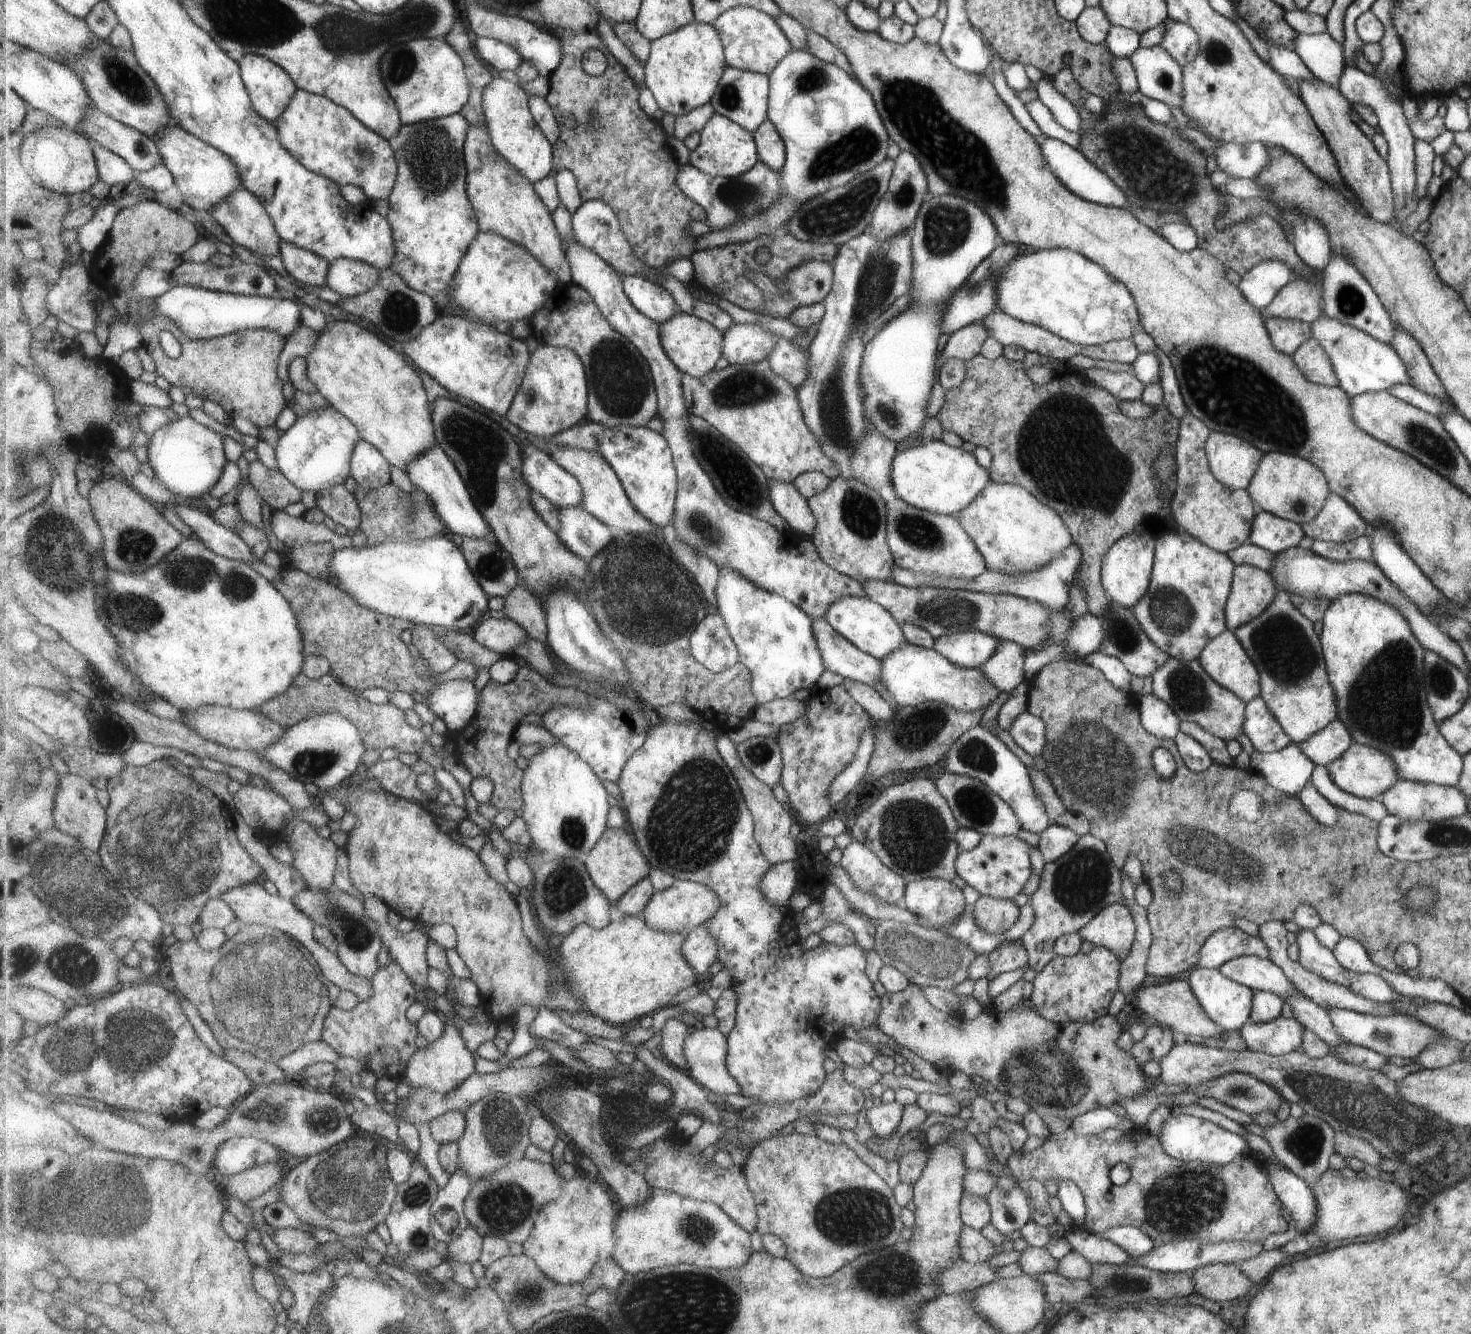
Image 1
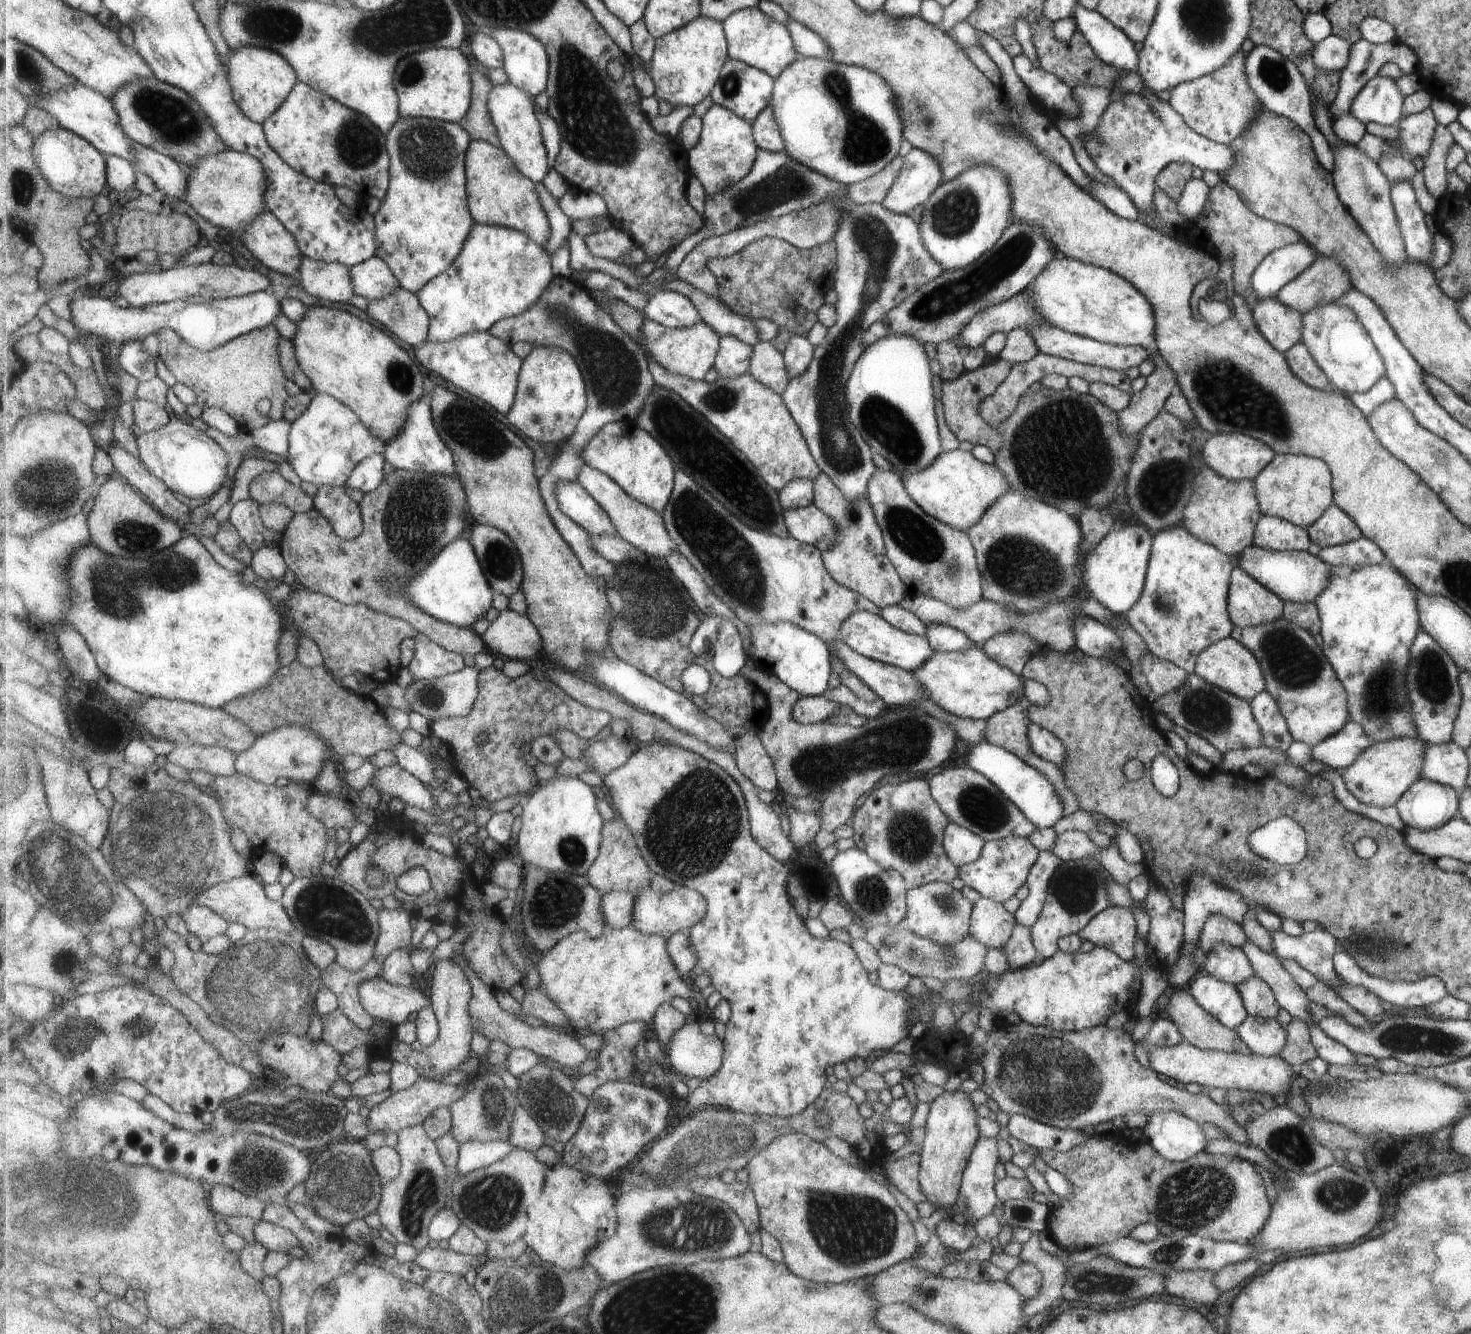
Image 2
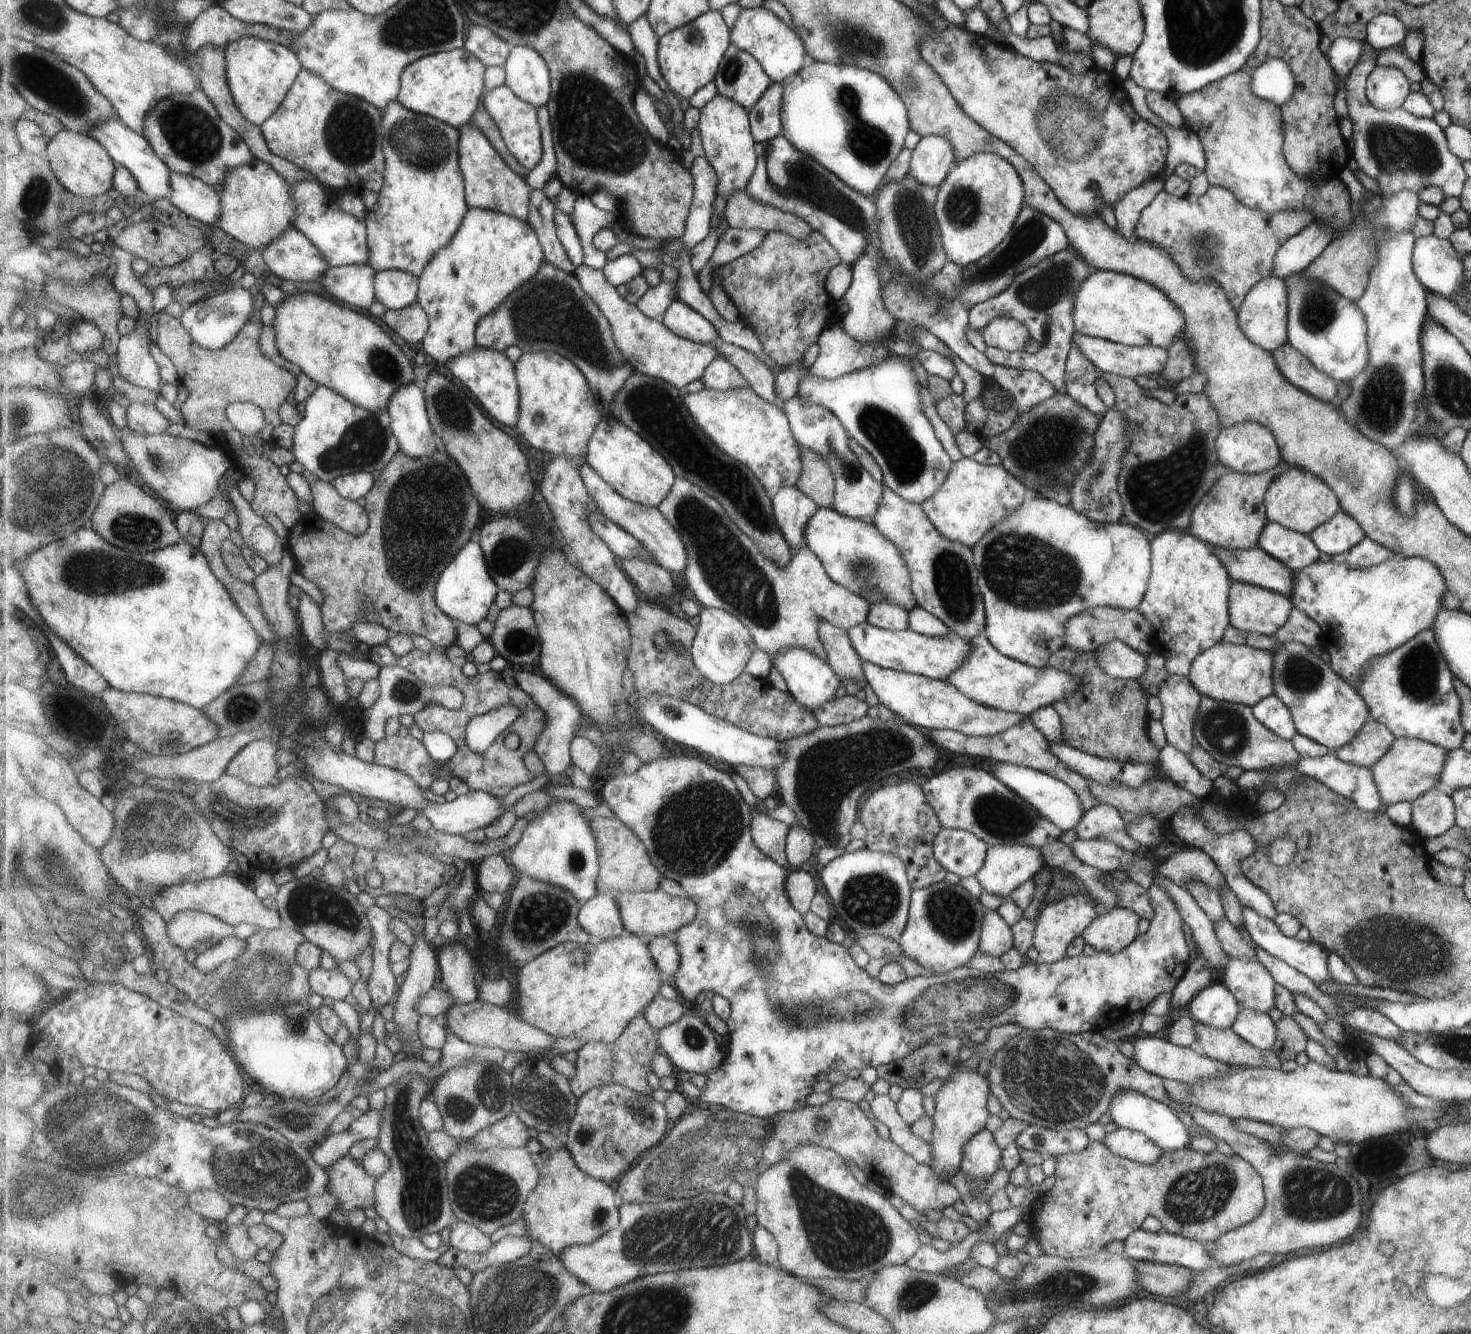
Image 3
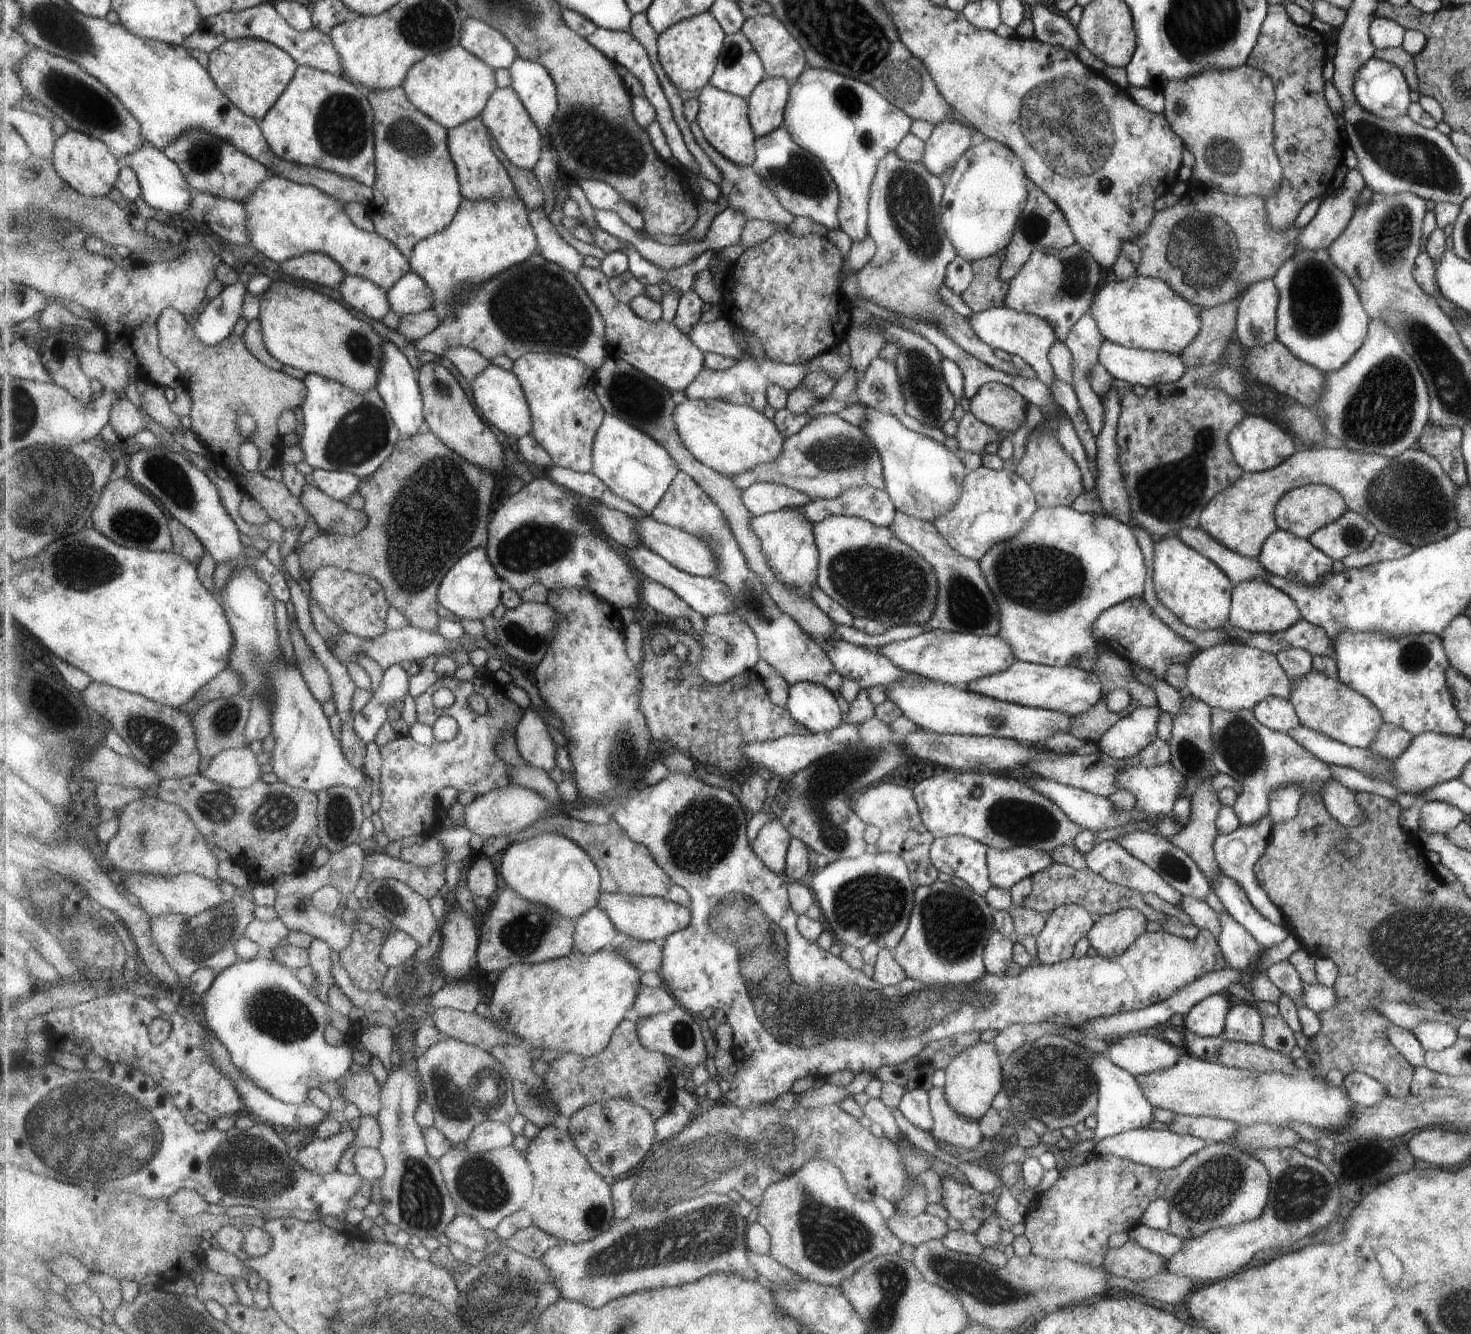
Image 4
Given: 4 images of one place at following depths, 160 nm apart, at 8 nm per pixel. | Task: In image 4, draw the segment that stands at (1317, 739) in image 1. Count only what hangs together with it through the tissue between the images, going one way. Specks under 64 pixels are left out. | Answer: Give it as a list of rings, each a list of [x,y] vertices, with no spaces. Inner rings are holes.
[[[1383,723],[1373,742],[1366,749],[1392,760],[1405,752],[1411,740],[1412,734],[1405,729],[1391,723]]]

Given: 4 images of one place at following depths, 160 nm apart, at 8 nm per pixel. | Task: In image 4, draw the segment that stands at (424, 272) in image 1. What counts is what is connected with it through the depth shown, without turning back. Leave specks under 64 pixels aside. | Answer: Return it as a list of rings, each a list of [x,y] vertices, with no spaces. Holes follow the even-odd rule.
[[[395,87],[389,90],[385,89],[375,89],[370,91],[368,94],[369,100],[373,105],[373,110],[375,111],[374,118],[374,129],[376,132],[376,183],[374,184],[374,199],[369,204],[369,210],[371,212],[372,219],[374,220],[376,227],[375,232],[377,234],[384,236],[387,240],[393,241],[393,244],[396,244],[401,252],[407,257],[410,258],[412,255],[413,249],[416,247],[416,244],[447,228],[449,224],[452,223],[452,220],[455,218],[457,212],[459,212],[461,203],[464,202],[464,196],[462,193],[461,183],[458,176],[458,170],[450,152],[448,150],[448,128],[445,128],[445,125],[439,124],[436,120],[433,120],[432,117],[427,116],[424,112],[421,112],[420,108],[417,108],[407,96],[405,87]]]

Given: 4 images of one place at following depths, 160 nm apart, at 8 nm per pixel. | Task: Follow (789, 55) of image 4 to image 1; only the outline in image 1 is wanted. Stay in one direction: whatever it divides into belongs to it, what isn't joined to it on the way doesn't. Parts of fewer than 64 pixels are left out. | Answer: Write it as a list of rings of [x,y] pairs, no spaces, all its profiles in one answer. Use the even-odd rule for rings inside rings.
[[[741,5],[729,9],[713,25],[717,27],[724,42],[729,67],[770,75],[776,70],[781,60],[795,50],[774,18],[769,13],[757,10],[755,7]]]

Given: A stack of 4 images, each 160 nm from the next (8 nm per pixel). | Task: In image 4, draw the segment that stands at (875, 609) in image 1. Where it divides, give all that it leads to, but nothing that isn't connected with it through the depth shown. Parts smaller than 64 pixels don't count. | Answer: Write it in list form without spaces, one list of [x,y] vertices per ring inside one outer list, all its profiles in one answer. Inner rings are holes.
[[[941,629],[923,631],[907,640],[893,641],[875,649],[893,664],[932,681],[965,686],[974,680],[1004,671],[1017,662],[1012,646],[997,635],[945,632]]]

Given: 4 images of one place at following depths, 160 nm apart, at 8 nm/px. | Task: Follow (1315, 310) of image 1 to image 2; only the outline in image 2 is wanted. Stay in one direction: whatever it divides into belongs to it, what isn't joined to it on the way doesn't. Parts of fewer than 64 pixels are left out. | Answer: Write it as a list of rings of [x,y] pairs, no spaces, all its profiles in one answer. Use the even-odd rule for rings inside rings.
[[[1317,256],[1296,279],[1285,284],[1275,298],[1277,302],[1289,306],[1303,316],[1311,308],[1333,303],[1333,300],[1341,298],[1349,288],[1352,286],[1341,262]]]

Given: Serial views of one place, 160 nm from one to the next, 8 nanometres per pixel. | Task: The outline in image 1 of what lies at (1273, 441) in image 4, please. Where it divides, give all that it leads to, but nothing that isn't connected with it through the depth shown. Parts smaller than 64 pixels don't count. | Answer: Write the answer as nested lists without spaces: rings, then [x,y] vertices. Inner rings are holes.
[[[1210,431],[1203,447],[1212,475],[1230,489],[1245,489],[1263,456],[1241,437],[1219,431]]]

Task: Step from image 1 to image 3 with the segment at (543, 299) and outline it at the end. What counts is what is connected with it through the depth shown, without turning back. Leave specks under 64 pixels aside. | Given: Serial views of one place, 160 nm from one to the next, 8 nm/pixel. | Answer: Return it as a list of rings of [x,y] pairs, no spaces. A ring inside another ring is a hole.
[[[471,208],[456,235],[440,248],[420,274],[417,302],[428,312],[430,327],[422,340],[426,354],[446,365],[475,347],[478,320],[489,315],[545,262],[544,248],[528,220],[493,209]]]

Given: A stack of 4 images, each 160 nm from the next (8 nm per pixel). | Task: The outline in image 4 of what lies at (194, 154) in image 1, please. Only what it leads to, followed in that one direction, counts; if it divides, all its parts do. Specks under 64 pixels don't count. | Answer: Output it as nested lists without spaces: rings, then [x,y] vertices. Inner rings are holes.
[[[273,174],[245,204],[250,244],[279,264],[305,253],[325,253],[334,258],[347,274],[373,281],[386,291],[412,270],[410,259],[393,241],[357,226],[345,202],[316,186],[300,185]]]

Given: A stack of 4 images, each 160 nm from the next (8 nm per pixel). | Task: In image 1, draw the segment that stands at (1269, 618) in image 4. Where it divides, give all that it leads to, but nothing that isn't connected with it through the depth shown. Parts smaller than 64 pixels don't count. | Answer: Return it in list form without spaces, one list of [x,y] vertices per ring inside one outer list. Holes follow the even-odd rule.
[[[1237,564],[1232,572],[1224,618],[1227,629],[1233,630],[1264,612],[1276,598],[1277,588],[1270,574],[1260,568]]]

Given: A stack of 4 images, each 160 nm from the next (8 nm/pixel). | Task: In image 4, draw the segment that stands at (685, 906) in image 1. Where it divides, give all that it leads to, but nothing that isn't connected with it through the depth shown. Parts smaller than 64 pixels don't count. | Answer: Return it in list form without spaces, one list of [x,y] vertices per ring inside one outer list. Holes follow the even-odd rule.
[[[603,893],[598,906],[616,924],[619,932],[644,941],[666,940],[674,932],[686,929],[692,923],[692,909],[663,897]]]

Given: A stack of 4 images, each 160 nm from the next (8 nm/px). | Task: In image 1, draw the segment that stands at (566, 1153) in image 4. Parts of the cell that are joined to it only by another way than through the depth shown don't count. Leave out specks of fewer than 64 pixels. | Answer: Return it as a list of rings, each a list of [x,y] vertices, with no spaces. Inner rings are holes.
[[[579,1173],[572,1179],[561,1181],[562,1193],[557,1200],[544,1204],[538,1212],[535,1226],[533,1227],[529,1240],[524,1242],[524,1252],[528,1257],[536,1260],[536,1265],[553,1280],[558,1283],[568,1285],[577,1284],[584,1281],[587,1275],[595,1268],[600,1261],[607,1261],[616,1251],[616,1228],[615,1200],[609,1194],[609,1190],[603,1186],[603,1182],[593,1182],[583,1178],[583,1173]]]

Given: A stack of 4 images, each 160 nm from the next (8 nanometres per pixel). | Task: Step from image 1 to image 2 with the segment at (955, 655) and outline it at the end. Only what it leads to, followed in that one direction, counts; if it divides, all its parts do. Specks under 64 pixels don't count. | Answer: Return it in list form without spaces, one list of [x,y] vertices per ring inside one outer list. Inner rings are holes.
[[[927,624],[925,629],[925,640],[936,652],[965,652],[974,646],[971,638],[955,628],[943,624]]]

